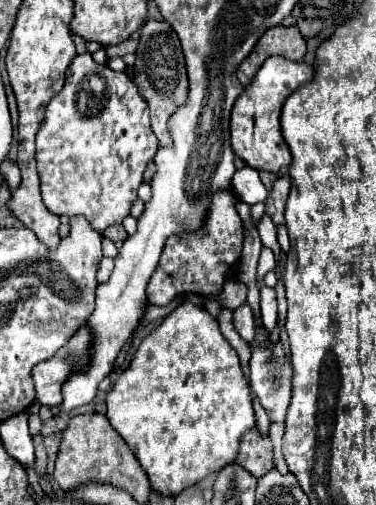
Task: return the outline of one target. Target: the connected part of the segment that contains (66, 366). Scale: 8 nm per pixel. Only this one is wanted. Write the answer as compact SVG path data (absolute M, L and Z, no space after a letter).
M82 326L66 346L62 346L50 360L40 362L32 368L32 378L36 386L36 400L42 406L60 406L62 402L62 382L70 372L78 370L78 364L86 364L90 350L88 326Z

